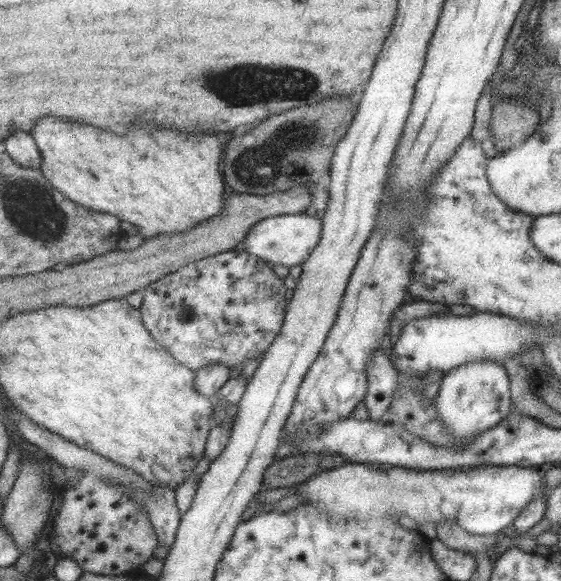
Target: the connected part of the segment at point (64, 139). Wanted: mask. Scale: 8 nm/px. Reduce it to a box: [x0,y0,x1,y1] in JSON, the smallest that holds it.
[31,117,228,240]

